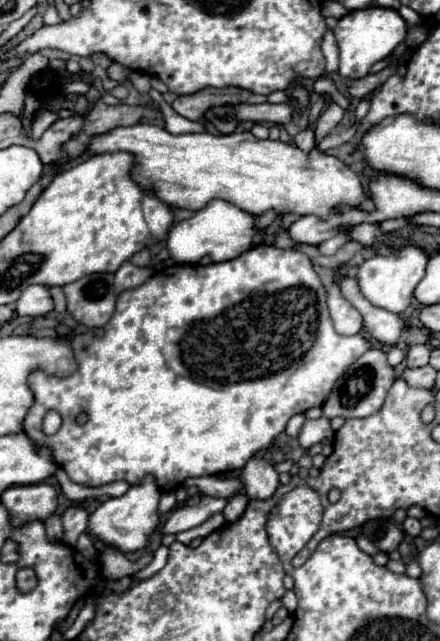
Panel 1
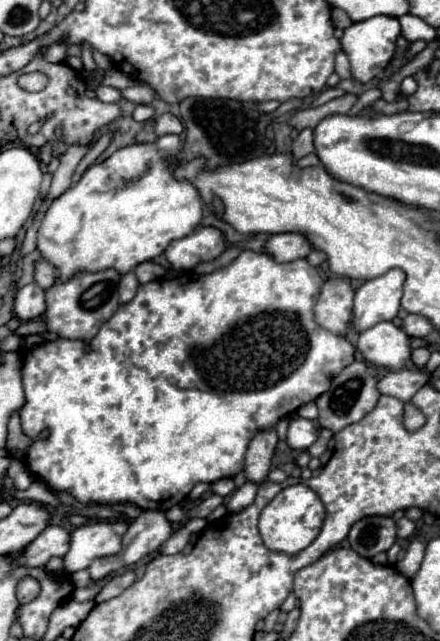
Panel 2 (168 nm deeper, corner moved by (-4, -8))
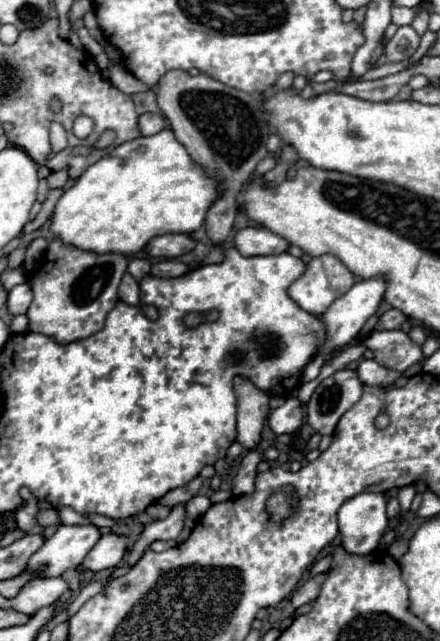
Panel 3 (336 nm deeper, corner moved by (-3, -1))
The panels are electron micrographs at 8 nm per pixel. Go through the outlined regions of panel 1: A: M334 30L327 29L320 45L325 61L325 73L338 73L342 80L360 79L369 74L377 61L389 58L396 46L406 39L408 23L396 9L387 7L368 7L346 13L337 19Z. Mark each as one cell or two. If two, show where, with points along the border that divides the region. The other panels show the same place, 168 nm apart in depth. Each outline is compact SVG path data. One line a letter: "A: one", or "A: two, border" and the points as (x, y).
A: two, border (333, 30), (334, 40), (339, 50), (337, 72)

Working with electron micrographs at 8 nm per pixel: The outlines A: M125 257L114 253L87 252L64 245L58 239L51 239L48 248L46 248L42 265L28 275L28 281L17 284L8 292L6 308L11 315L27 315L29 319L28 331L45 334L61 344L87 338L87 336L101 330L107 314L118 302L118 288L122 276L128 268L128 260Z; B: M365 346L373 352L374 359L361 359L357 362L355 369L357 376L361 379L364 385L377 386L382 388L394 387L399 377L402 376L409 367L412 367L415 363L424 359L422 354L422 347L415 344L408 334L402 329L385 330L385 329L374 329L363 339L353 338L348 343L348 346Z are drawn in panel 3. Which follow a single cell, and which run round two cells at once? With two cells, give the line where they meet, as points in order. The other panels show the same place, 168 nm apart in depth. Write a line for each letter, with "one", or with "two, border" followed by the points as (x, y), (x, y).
A: two, border (28, 281), (27, 283), (32, 292), (32, 301), (26, 313)
B: two, border (373, 359), (384, 367), (398, 370), (401, 373)

